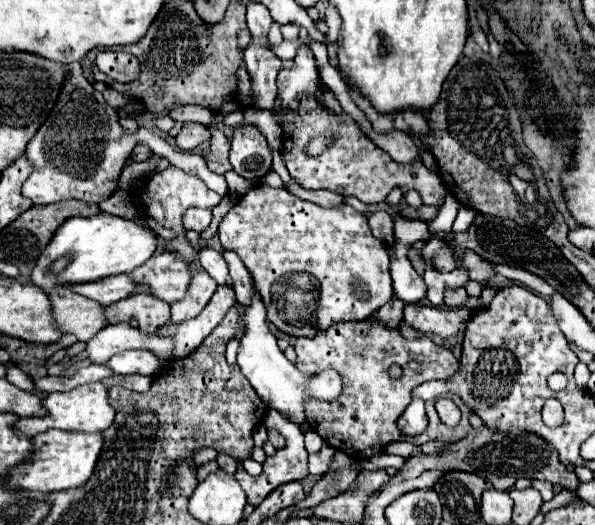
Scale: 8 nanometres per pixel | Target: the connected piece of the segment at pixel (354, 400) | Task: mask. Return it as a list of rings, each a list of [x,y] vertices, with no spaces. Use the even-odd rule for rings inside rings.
[[[372,318],[362,322],[342,322],[330,326],[328,330],[320,332],[314,340],[300,338],[294,344],[296,350],[296,366],[302,372],[320,372],[322,368],[334,368],[340,372],[344,380],[344,390],[336,402],[310,402],[306,406],[306,418],[310,428],[322,436],[334,450],[342,450],[354,460],[368,460],[384,450],[384,446],[392,442],[412,442],[422,446],[430,440],[442,438],[456,442],[466,438],[472,432],[470,424],[470,410],[458,396],[448,396],[454,404],[462,410],[462,420],[456,428],[444,428],[435,409],[436,400],[426,404],[428,428],[420,436],[404,436],[396,430],[396,420],[404,412],[404,406],[410,402],[410,390],[428,380],[448,380],[458,370],[458,360],[448,348],[436,346],[430,338],[414,338],[406,340],[396,330],[388,330],[386,326],[378,326]],[[400,364],[404,374],[398,380],[388,376],[388,366]]]

